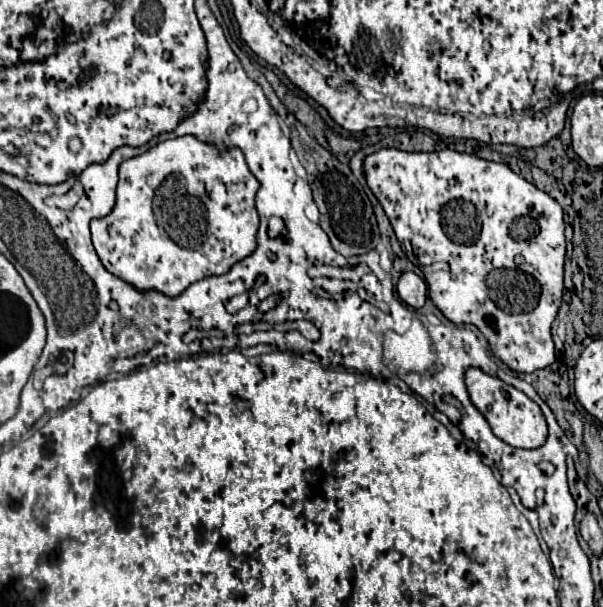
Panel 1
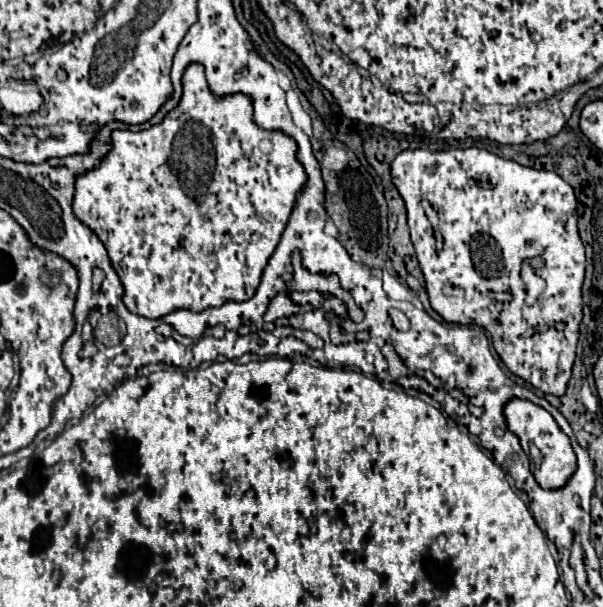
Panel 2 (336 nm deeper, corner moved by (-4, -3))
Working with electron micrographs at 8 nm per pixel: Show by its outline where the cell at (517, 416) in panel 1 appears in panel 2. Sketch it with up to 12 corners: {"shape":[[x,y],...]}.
{"shape":[[514,398],[508,428],[542,452],[534,470],[546,490],[564,488],[576,470],[570,438],[544,408]]}

